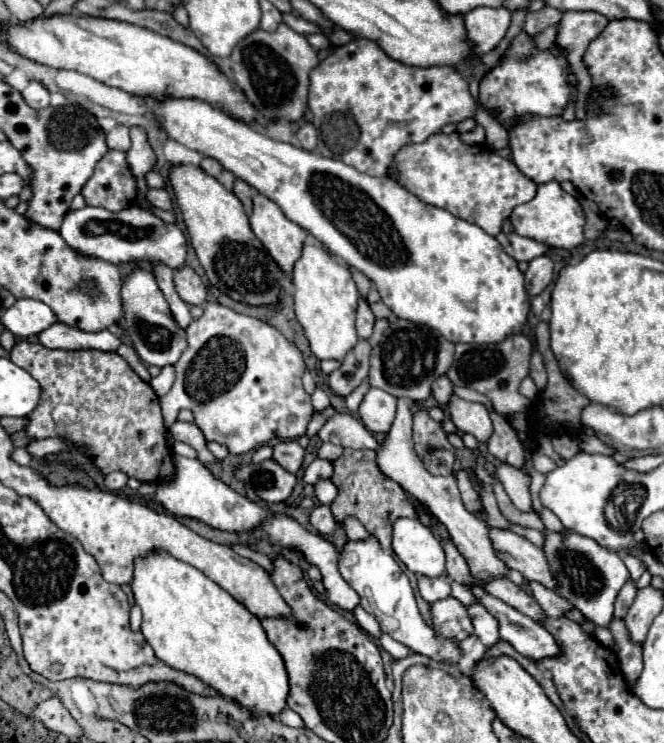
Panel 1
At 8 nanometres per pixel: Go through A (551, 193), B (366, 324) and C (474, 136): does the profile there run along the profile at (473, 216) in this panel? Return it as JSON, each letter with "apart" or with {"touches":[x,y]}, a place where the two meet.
{"A":{"touches":[524,203]},"B":"apart","C":{"touches":[468,143]}}

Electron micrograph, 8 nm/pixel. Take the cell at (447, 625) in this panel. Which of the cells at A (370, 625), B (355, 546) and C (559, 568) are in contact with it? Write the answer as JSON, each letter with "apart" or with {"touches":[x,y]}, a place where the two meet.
{"A":"apart","B":{"touches":[440,635]},"C":"apart"}

